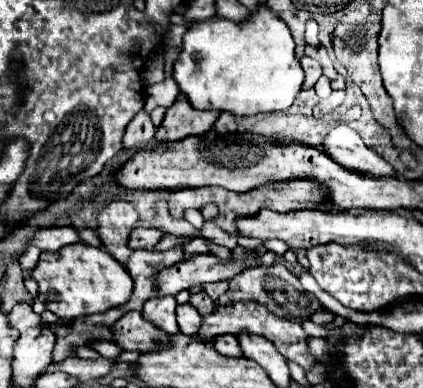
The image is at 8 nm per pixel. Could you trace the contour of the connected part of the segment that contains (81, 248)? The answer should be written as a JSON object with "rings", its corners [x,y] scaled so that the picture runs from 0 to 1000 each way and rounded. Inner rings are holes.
{"rings":[[[196,624],[102,655],[92,680],[78,691],[78,716],[92,732],[92,768],[102,773],[106,794],[144,825],[177,825],[187,814],[210,814],[286,789],[314,753],[314,722],[296,686],[267,670],[258,649],[206,634]]]}

